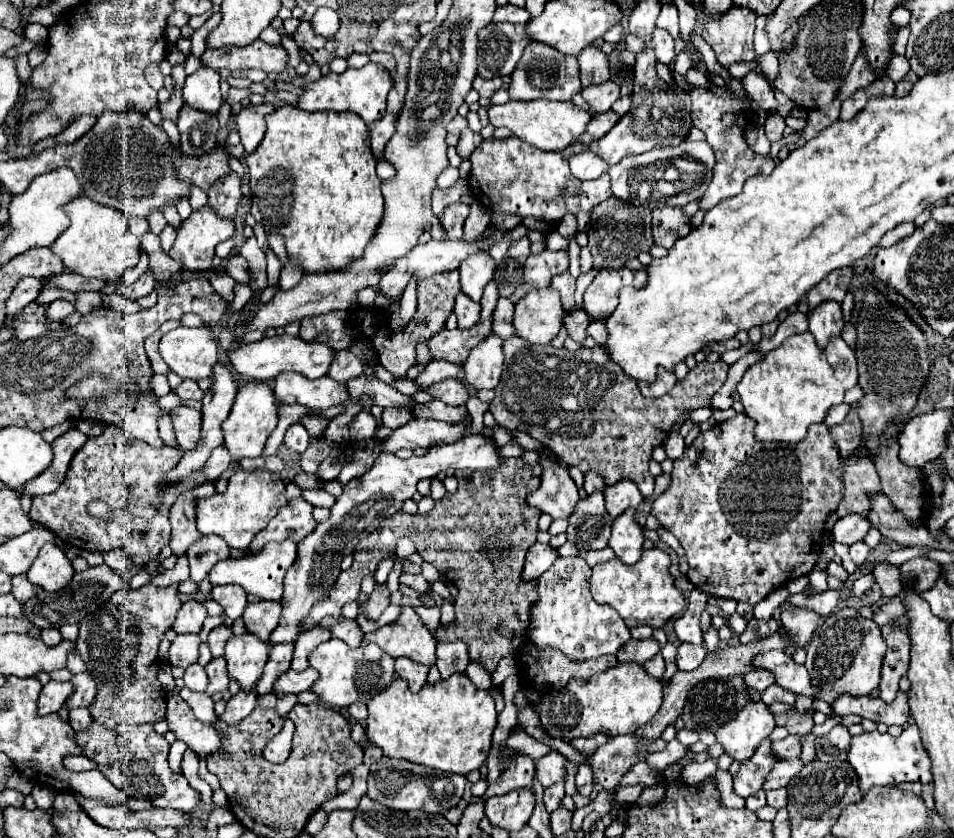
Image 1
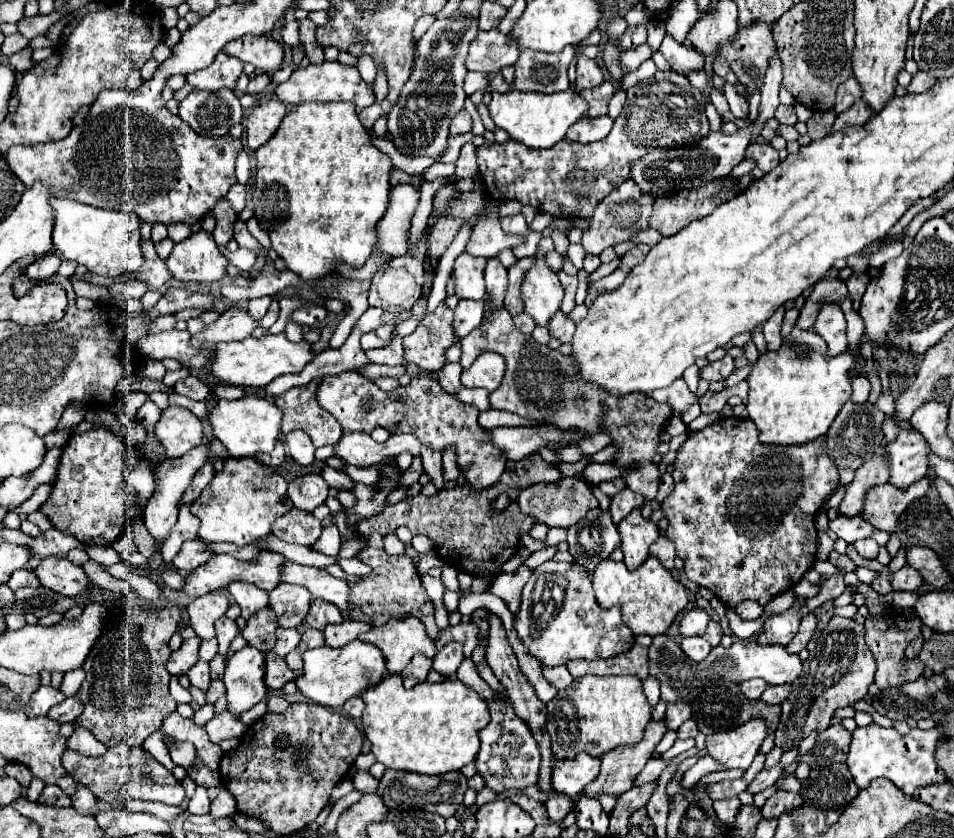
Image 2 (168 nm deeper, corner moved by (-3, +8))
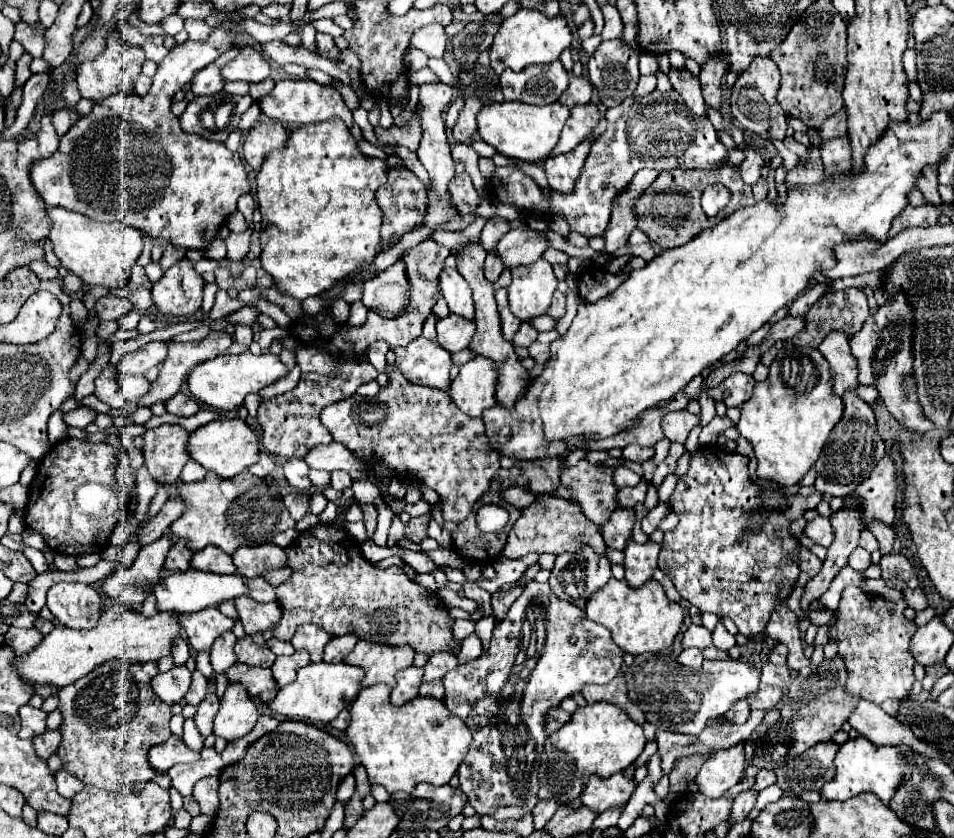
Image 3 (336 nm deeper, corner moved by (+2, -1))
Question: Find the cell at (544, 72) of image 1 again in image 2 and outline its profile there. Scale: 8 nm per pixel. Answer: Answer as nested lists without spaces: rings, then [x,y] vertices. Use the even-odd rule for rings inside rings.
[[[565,47],[561,53],[525,53],[519,55],[515,67],[515,89],[557,93],[571,87],[567,79],[567,67],[575,57],[575,47]]]

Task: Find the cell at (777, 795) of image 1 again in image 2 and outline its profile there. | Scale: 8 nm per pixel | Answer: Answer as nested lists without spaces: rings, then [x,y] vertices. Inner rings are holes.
[[[777,791],[767,799],[767,803],[761,809],[761,815],[765,819],[779,819],[783,813],[791,813],[803,805],[801,795],[791,791]]]

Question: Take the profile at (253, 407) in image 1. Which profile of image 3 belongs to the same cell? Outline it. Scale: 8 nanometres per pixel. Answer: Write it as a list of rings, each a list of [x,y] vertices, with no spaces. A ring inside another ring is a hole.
[[[224,418],[224,420],[208,422],[208,424],[200,426],[198,430],[194,430],[188,440],[188,452],[206,470],[220,474],[220,478],[232,478],[258,462],[260,438],[258,438],[256,430],[252,426],[248,426],[244,420]]]

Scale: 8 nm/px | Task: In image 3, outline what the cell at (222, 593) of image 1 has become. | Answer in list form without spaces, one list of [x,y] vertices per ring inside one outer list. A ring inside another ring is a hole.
[[[250,596],[244,598],[236,598],[234,600],[236,610],[238,610],[238,618],[246,630],[246,634],[254,634],[254,632],[264,632],[270,626],[276,626],[282,618],[282,610],[278,602],[256,602]]]

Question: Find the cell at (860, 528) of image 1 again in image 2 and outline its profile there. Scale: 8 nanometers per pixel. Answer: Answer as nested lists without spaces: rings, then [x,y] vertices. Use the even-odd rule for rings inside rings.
[[[839,515],[833,521],[829,521],[829,529],[839,539],[845,539],[847,543],[867,539],[875,531],[875,527],[869,521],[865,521],[863,517],[839,517]]]

